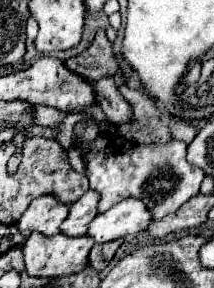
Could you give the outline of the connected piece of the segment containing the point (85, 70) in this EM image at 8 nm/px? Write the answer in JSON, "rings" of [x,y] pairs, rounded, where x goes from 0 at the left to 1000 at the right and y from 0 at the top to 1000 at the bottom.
{"rings":[[[477,101],[449,115],[449,135],[430,142],[421,170],[374,184],[364,198],[308,205],[299,226],[346,253],[402,267],[411,281],[458,281],[495,260],[570,267],[570,240],[523,184],[523,149],[495,135],[495,115]]]}

